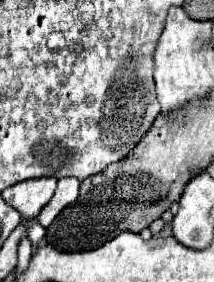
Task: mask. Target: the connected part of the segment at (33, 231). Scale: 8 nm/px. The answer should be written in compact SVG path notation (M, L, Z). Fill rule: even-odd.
M28 218L28 220L24 220L22 224L28 224L28 238L30 238L30 240L32 240L32 244L36 246L36 244L44 238L46 230L38 224L38 220L36 220L36 218Z

